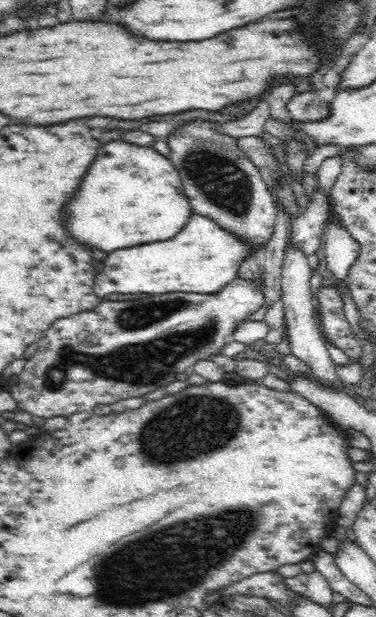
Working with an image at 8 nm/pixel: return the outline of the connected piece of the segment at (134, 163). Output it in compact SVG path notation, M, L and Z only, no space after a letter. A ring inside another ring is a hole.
M116 140L100 147L80 187L66 201L64 228L78 242L102 251L166 241L194 214L184 197L180 174L167 157L150 146Z

